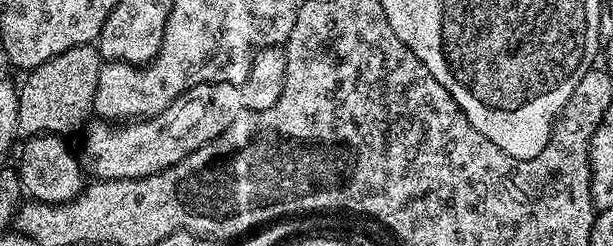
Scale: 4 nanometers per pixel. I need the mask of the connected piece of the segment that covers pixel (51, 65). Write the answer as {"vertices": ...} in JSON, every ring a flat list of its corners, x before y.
{"vertices":[[86,43,73,49,65,49,65,53,57,53,57,57,45,61,45,65,26,72,24,79,27,80,24,81,23,87,18,88,18,134,23,137,33,135,67,137,70,136,70,131,78,132,92,118,95,109,93,97,97,93,100,66,98,46]]}

